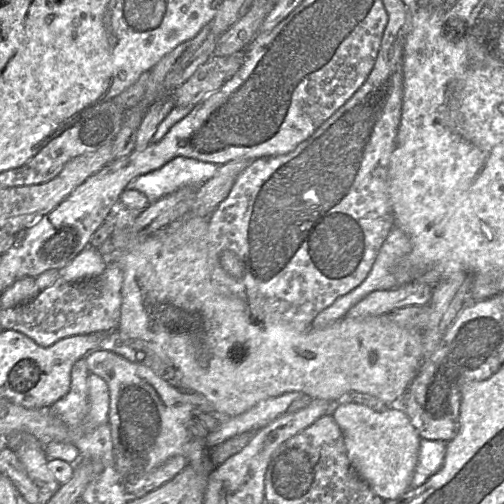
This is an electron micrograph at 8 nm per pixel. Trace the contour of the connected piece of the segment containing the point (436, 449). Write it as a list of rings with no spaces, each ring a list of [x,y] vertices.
[[[421,439],[418,462],[413,474],[411,488],[425,483],[443,465],[448,442]]]

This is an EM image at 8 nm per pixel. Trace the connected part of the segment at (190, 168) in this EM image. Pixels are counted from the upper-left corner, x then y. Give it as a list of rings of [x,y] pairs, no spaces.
[[[177,156],[160,168],[134,177],[126,186],[145,194],[149,202],[184,187],[197,187],[211,179],[218,165]]]

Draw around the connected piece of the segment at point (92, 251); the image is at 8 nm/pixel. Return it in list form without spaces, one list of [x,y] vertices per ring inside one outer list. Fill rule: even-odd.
[[[88,245],[59,270],[59,275],[67,282],[81,282],[99,276],[105,270],[106,265],[107,259],[99,250]]]

